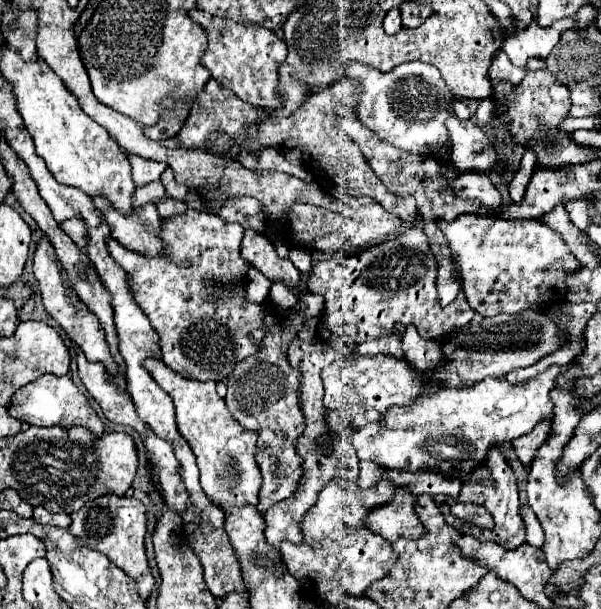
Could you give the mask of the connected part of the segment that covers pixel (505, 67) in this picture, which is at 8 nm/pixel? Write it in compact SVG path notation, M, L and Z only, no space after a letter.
M499 50L495 54L495 58L493 58L491 66L489 66L489 76L491 76L493 82L495 80L511 80L513 84L519 84L525 74L527 74L525 70L511 64L511 60L507 58L507 54L503 54L503 50Z

